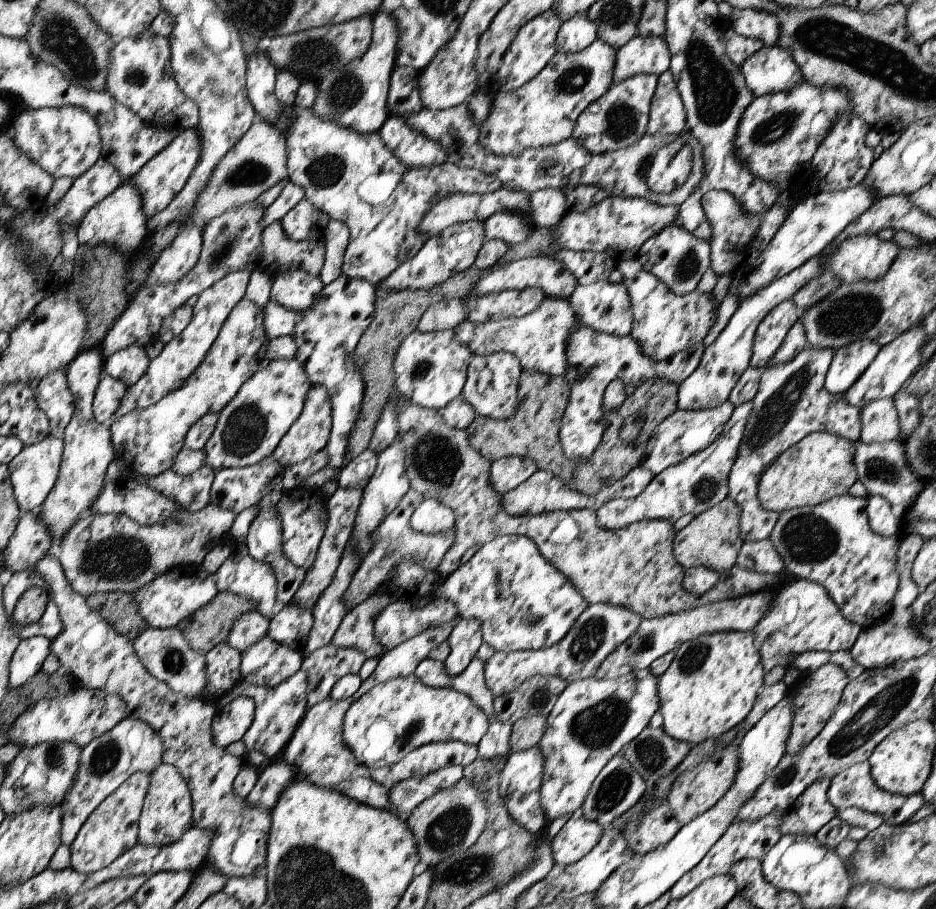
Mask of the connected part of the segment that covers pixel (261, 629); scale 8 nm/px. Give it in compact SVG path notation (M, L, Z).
M256 610L243 613L233 625L228 639L225 641L242 653L252 644L267 636L269 620Z

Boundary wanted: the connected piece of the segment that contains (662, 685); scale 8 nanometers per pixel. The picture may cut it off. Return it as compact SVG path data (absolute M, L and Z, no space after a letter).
M752 631L707 633L676 650L672 664L659 677L658 697L663 730L691 746L720 737L752 711L763 686L764 668Z

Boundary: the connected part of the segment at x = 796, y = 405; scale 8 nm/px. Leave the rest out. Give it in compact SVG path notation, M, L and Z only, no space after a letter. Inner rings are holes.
M806 346L794 359L775 363L775 366L766 368L762 374L758 393L751 401L753 408L727 485L727 498L741 511L739 536L742 541L769 539L777 524L779 514L760 507L757 487L765 469L778 456L814 432L826 432L854 444L860 441L860 412L863 406L850 405L842 396L828 393L825 388L825 377L833 356L831 349L817 350Z

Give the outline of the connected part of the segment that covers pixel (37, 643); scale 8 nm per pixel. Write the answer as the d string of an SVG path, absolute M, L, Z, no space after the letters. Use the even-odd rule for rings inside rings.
M36 636L22 640L21 645L14 652L13 661L9 665L9 689L23 687L33 679L36 672L40 672L42 662L50 654L50 640L48 637Z

